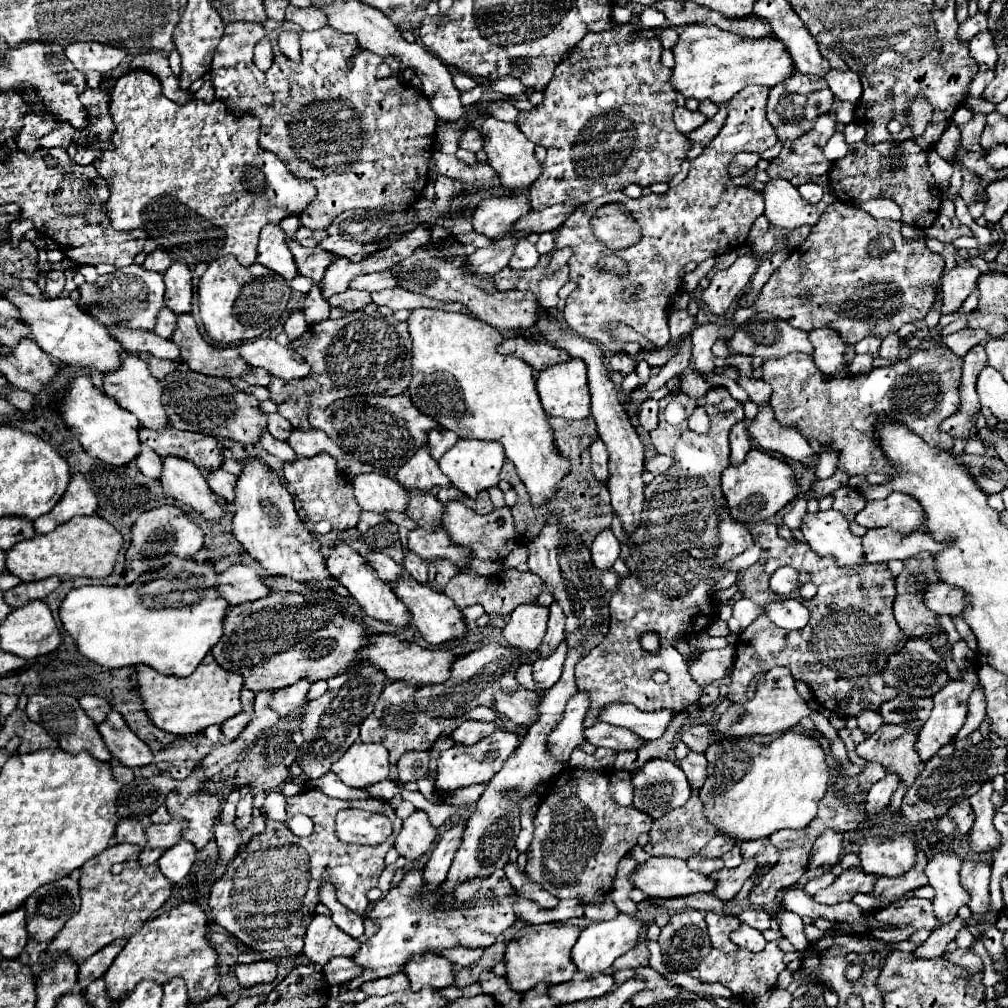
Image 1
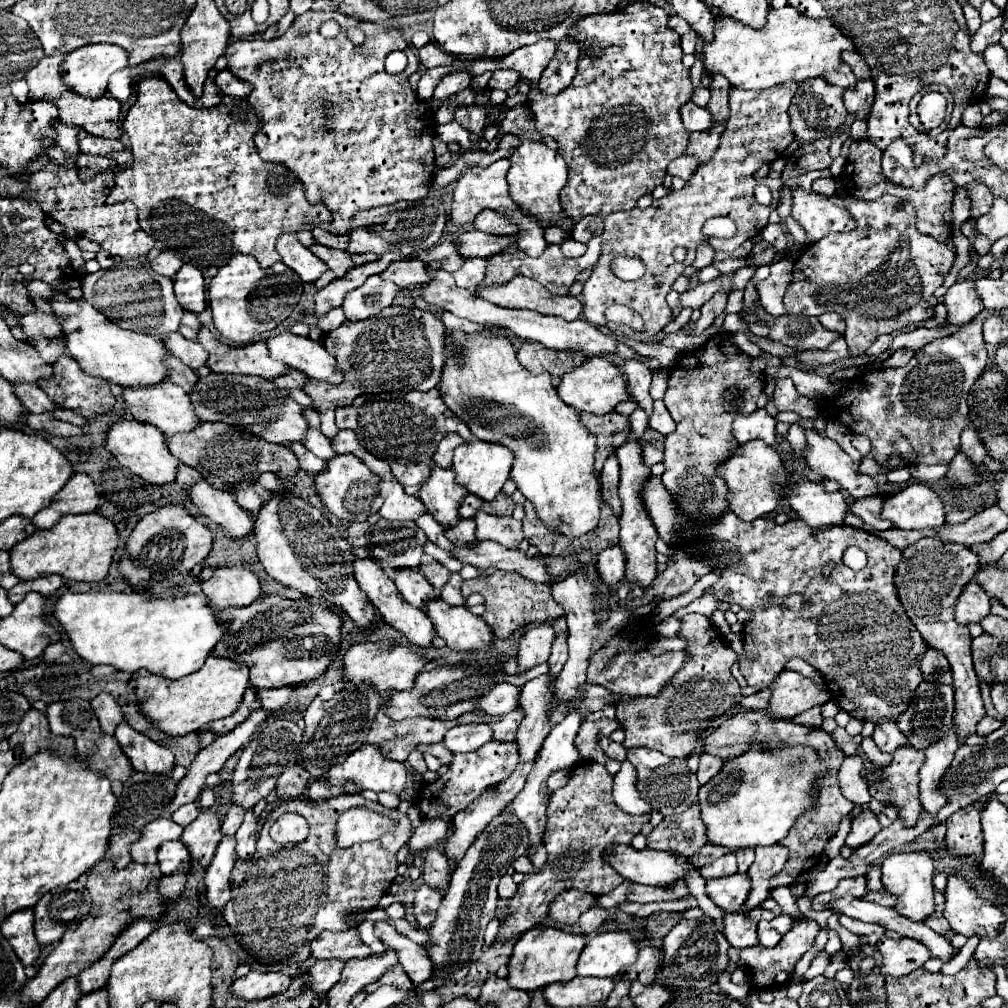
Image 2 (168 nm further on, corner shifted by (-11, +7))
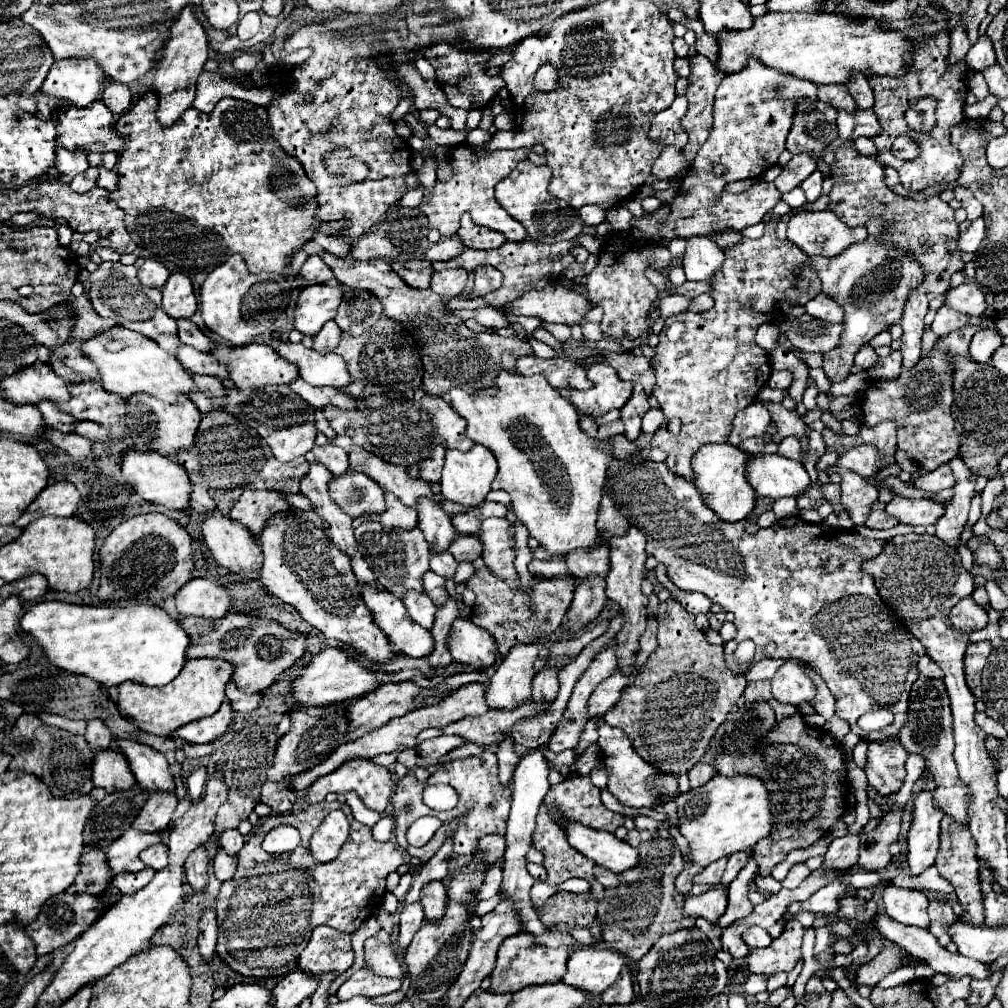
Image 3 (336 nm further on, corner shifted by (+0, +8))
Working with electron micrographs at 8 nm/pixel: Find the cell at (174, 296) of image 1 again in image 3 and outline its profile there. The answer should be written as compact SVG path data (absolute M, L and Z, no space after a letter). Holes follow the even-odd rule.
M172 273L162 287L162 309L174 319L190 319L196 313L196 307L190 277L184 273Z

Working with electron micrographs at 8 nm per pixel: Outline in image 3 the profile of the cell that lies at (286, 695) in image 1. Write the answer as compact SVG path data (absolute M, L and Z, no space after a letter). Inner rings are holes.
M232 681L226 685L226 699L230 701L232 709L240 711L240 713L248 713L248 711L260 707L260 703L262 703L262 695L260 693L248 695L248 693L240 691L236 685L232 685Z

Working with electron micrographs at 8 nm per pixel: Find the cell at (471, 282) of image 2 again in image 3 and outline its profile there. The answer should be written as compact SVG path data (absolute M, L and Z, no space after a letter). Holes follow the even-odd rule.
M444 269L444 271L434 271L432 275L432 291L442 295L442 297L456 297L464 291L466 287L468 273L464 269Z

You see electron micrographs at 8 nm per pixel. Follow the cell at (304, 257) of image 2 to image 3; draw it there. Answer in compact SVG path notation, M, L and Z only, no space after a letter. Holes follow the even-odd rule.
M310 255L310 257L304 261L304 265L302 265L302 269L300 269L298 275L304 277L310 285L312 285L312 283L324 283L324 281L328 281L328 279L334 277L334 275L332 275L332 269L330 269L318 255Z

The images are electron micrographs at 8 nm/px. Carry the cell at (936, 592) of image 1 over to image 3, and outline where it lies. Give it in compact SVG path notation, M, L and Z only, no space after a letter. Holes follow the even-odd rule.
M964 597L960 603L956 603L956 607L952 607L950 623L960 631L970 633L970 631L986 627L988 615L980 605L976 605L972 597Z

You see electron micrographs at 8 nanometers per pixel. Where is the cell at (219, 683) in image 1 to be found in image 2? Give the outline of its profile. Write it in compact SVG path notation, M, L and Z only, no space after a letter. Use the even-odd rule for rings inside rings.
M209 656L201 670L181 680L163 680L147 670L137 672L135 694L141 712L167 736L185 736L205 728L209 722L231 716L239 706L243 692L249 686L249 668L245 664Z

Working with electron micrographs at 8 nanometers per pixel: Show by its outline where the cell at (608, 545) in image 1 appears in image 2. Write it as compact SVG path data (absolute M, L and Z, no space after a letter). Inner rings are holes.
M619 546L605 548L605 550L599 552L599 556L597 556L597 572L599 572L599 578L603 580L603 584L607 584L609 588L615 588L623 580L625 556L623 556Z

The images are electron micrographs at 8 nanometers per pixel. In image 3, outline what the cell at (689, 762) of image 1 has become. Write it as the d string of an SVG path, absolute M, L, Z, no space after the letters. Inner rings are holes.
M696 763L696 767L692 767L688 771L688 777L690 777L690 787L696 789L696 787L702 787L704 783L708 783L712 777L716 775L714 767L710 763Z

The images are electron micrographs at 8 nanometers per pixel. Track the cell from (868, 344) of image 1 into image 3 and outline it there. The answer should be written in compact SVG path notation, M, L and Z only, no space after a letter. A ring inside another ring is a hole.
M864 345L864 347L856 353L854 363L856 363L858 367L862 367L862 369L868 369L868 367L872 367L872 365L874 365L874 361L876 361L876 359L878 359L878 355L876 355L874 347L872 347L872 345Z

